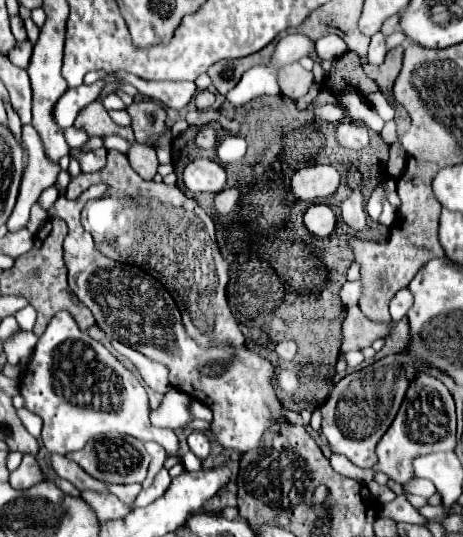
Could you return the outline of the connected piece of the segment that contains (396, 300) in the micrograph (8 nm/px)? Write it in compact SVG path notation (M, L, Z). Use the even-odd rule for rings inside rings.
M407 288L399 290L399 292L393 296L393 300L391 300L391 318L393 318L395 322L401 320L401 318L405 318L407 310L411 308L411 304L413 304L413 294L411 294Z

